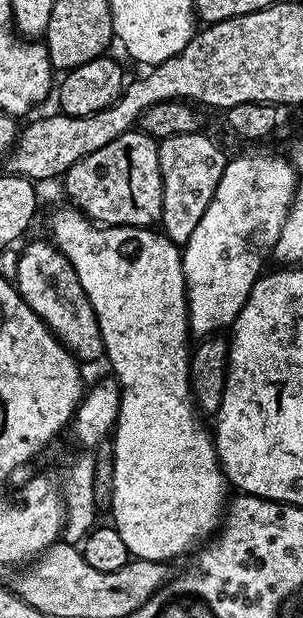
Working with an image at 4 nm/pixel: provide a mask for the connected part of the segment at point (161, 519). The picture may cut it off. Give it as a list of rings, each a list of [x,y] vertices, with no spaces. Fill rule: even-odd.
[[[74,208],[59,210],[51,218],[51,234],[59,251],[70,260],[77,272],[77,280],[81,280],[81,288],[85,288],[85,296],[89,296],[89,304],[93,304],[93,312],[97,312],[97,320],[101,324],[103,352],[106,361],[111,361],[114,381],[119,384],[119,419],[115,422],[113,439],[115,438],[115,463],[111,466],[111,474],[115,477],[115,519],[113,525],[119,531],[121,540],[125,540],[125,548],[132,559],[144,558],[154,562],[167,562],[178,554],[183,554],[191,545],[194,547],[200,540],[207,540],[220,529],[221,519],[228,501],[229,483],[219,464],[219,454],[215,450],[215,439],[212,431],[203,427],[204,419],[195,409],[195,399],[191,397],[191,381],[189,380],[189,327],[187,324],[187,285],[183,275],[183,255],[180,247],[167,239],[167,235],[155,228],[146,226],[100,226],[91,221],[82,212]]]

